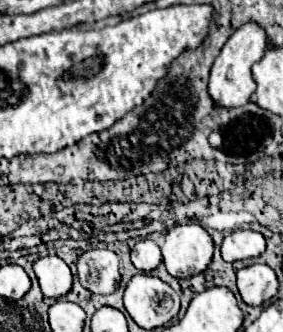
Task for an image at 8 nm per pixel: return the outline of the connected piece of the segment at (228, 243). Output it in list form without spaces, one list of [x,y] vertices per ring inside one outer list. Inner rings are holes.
[[[240,229],[234,231],[232,235],[228,235],[220,247],[224,261],[234,263],[234,261],[244,261],[244,259],[252,259],[262,255],[266,249],[266,241],[264,235],[250,231],[250,229]]]

